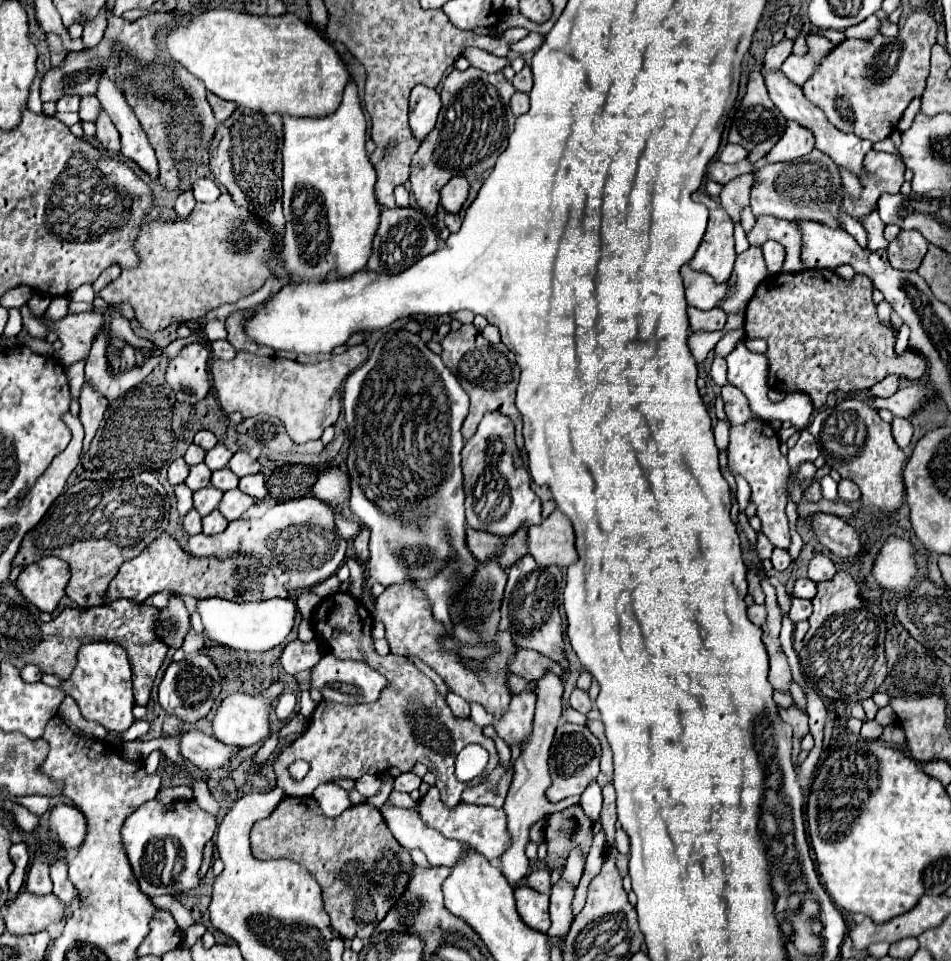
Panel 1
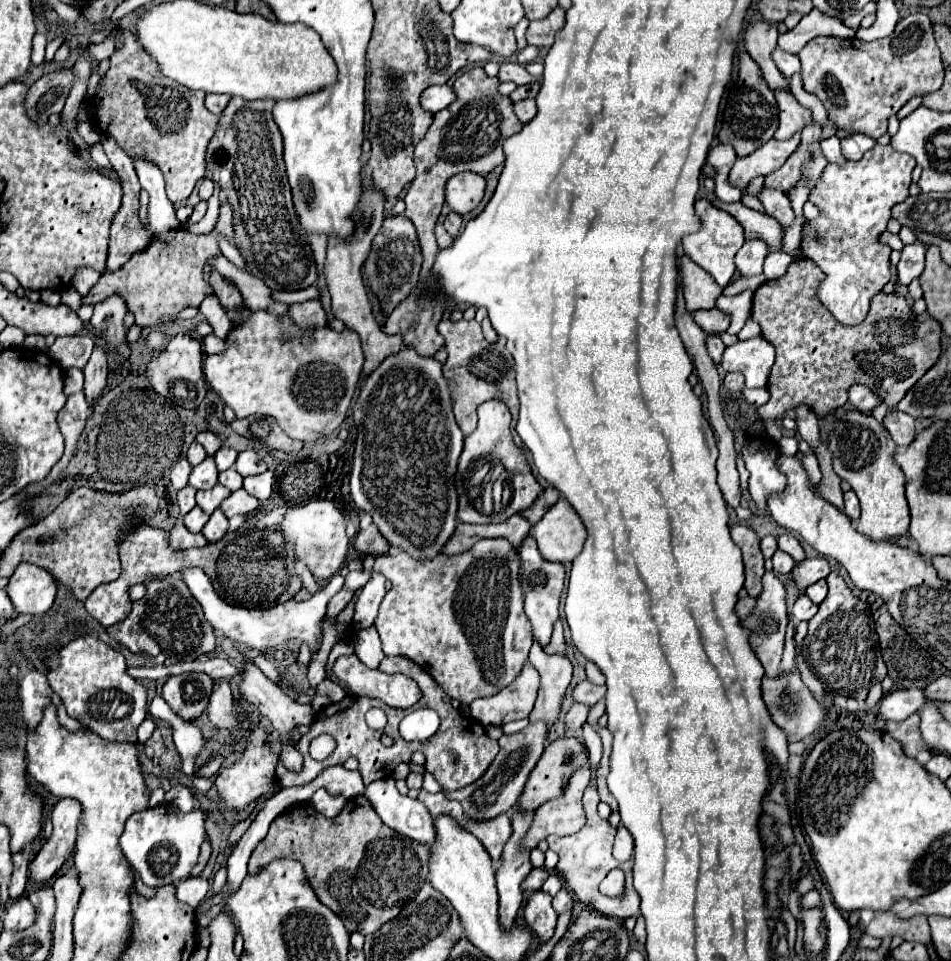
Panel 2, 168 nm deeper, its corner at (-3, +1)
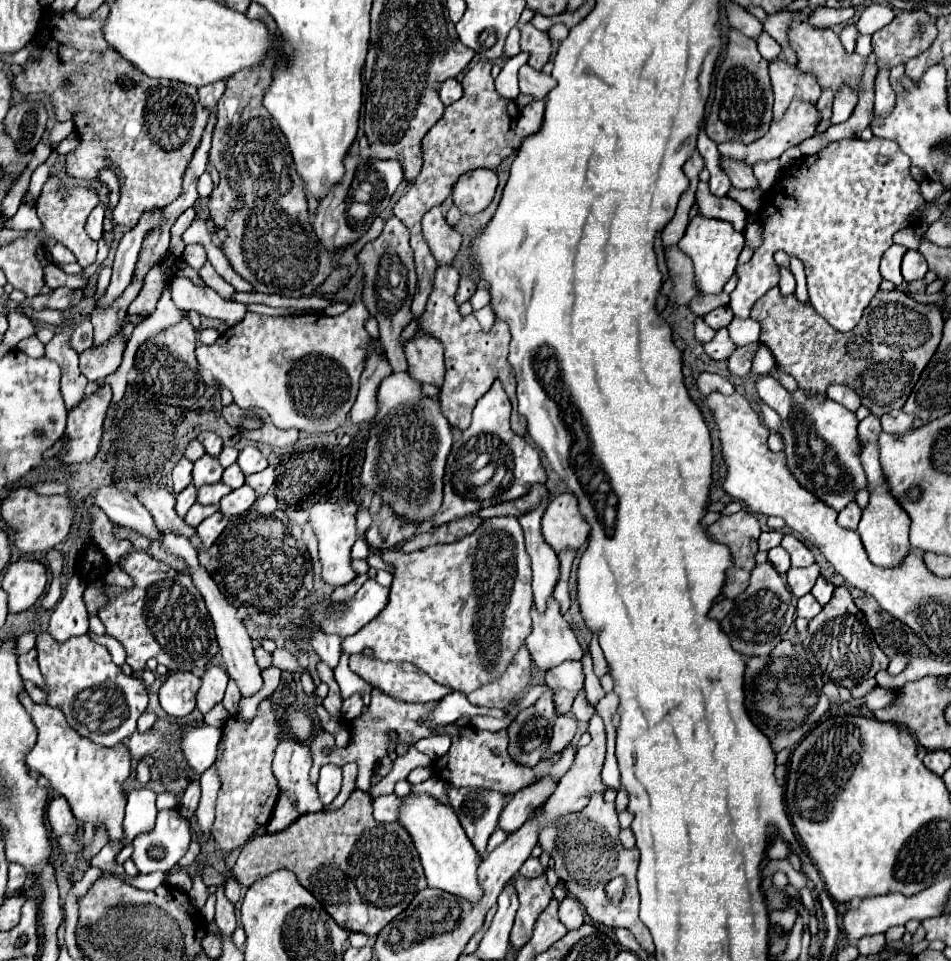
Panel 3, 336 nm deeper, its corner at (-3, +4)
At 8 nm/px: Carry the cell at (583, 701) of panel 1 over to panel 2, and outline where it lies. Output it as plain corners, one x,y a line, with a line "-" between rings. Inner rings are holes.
573,703
569,713
565,715
565,727
575,731
575,729
581,729
581,725
585,723
587,719
587,713
589,713
589,707
587,705
581,705
581,703

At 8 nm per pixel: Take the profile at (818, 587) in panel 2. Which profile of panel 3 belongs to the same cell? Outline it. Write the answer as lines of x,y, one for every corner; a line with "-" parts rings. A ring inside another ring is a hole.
819,576
819,578
817,578
817,582
815,582
815,586
813,586
813,590
811,590
811,594
815,596
815,600
817,600
817,602
827,604
827,602
831,600
833,588
835,588
835,586
833,586
829,580
825,580
823,576

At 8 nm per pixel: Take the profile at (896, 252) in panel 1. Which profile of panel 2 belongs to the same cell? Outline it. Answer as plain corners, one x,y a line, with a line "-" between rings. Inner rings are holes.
919,241
913,245
905,245
897,265
899,285
909,285
913,279
921,275
923,269
925,269
925,245

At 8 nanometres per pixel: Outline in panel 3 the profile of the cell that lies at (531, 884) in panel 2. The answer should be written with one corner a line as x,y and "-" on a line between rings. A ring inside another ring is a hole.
533,856
527,858
525,864
521,866
519,874
525,876
525,878
537,878
537,876
541,876
541,874
543,874
543,866
541,866
539,858
533,858

